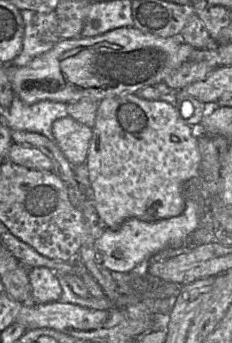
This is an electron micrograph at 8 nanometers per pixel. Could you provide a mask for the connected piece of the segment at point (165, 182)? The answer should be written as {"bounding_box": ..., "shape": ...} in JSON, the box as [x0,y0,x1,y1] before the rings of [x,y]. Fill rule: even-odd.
{"bounding_box":[86,93,199,230],"shape":[[[136,93],[99,102],[86,166],[93,190],[93,204],[106,228],[116,230],[129,218],[154,221],[179,215],[185,208],[184,185],[199,178],[198,132],[179,116],[171,99],[147,100]]]}

